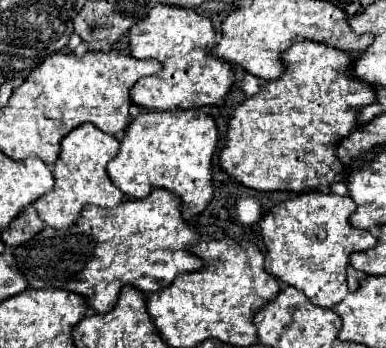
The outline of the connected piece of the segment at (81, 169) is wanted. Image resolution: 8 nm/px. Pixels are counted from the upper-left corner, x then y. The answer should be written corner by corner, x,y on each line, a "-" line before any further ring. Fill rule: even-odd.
92,124
74,128
60,142
60,154
52,170
54,188
34,202
40,220
50,228
68,228
78,218
78,210
82,210
86,204
100,208
118,206
122,202
122,192
118,192
118,188
106,176
106,164
118,154
118,148
120,142
114,136
94,128

